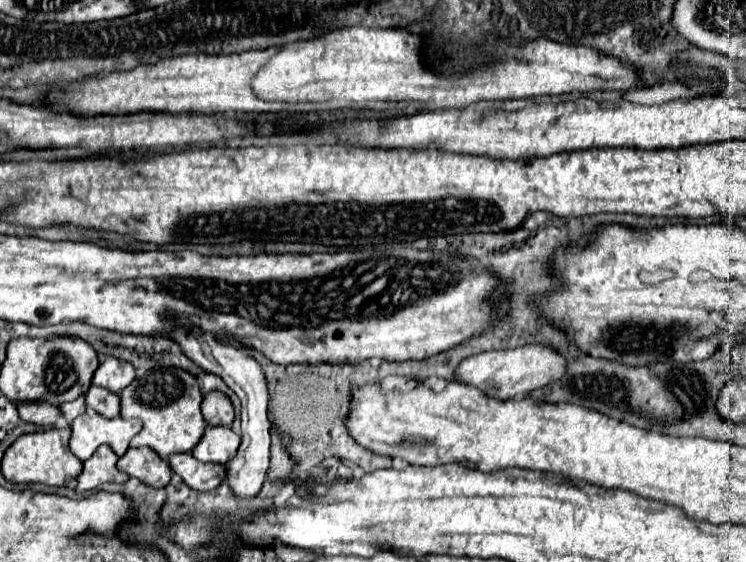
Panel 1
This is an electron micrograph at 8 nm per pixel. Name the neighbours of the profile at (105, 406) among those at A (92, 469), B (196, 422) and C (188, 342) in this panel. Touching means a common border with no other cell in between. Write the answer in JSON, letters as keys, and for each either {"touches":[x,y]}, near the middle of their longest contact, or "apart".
{"A":"apart","B":{"touches":[119,404]},"C":"apart"}

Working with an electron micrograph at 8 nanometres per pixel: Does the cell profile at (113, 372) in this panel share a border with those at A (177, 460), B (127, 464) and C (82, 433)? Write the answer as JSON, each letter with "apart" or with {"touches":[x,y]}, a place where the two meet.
{"A":"apart","B":"apart","C":"apart"}

